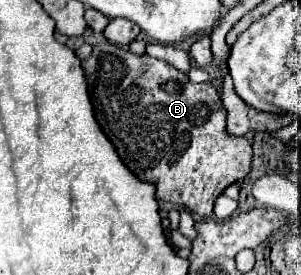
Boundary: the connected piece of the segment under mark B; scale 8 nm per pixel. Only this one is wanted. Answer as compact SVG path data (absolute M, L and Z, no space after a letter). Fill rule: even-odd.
M113 43L95 45L91 57L81 61L81 67L89 83L89 95L99 127L113 143L125 167L131 169L139 181L155 185L155 197L159 201L183 205L201 219L209 219L213 215L213 203L225 187L243 181L251 171L251 143L245 137L233 137L227 133L227 111L221 95L211 85L193 85L189 77L173 65L149 55L133 55L129 49Z

